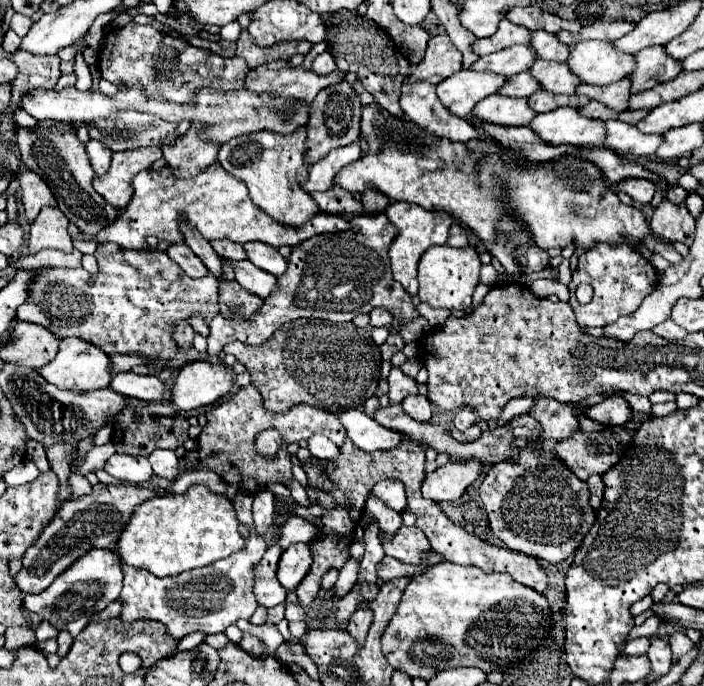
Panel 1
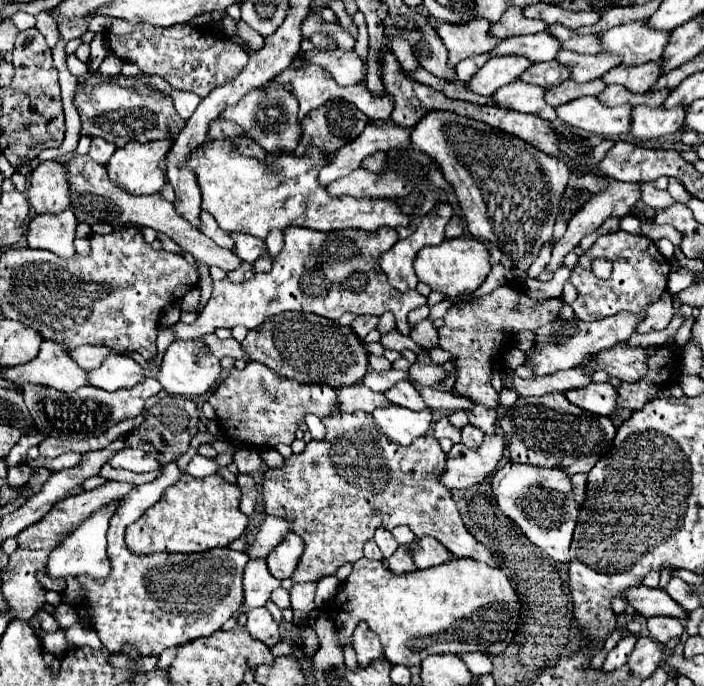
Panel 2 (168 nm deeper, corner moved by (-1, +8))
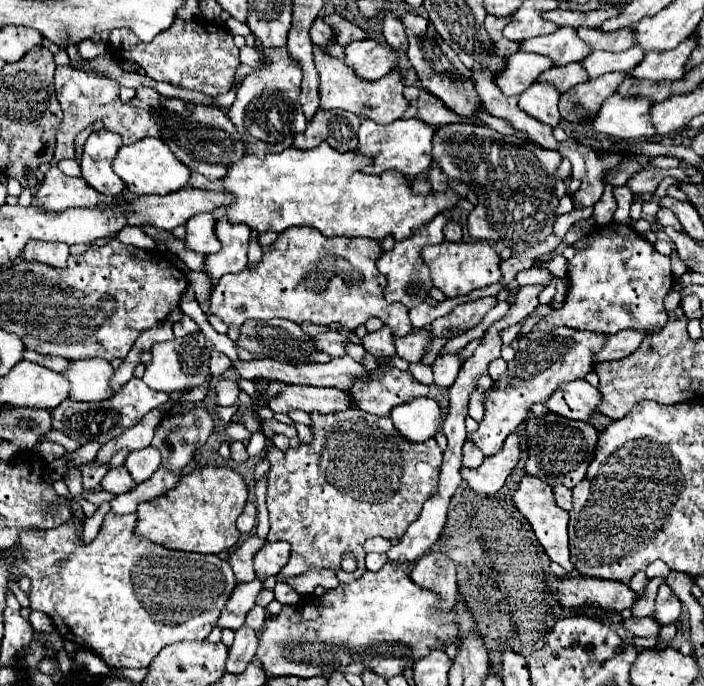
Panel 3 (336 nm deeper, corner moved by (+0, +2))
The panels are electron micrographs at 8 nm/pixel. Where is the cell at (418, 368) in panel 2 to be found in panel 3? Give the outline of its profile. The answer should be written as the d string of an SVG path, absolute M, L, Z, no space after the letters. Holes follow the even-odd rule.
M440 352L440 356L434 360L434 384L440 388L448 388L454 384L454 378L458 376L458 370L462 366L460 352Z

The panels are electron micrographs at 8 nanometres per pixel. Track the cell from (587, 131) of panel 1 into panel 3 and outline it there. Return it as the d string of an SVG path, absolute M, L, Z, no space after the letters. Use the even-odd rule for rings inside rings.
M612 94L604 100L592 128L616 140L648 140L654 136L650 106L654 104L648 98L622 98L622 94Z

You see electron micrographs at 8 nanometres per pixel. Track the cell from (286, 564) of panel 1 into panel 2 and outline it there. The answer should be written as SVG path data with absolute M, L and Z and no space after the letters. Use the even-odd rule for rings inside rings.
M293 532L265 558L267 560L267 566L271 570L271 574L279 580L283 578L289 578L297 564L299 564L299 556L303 554L303 538L301 536L295 536Z

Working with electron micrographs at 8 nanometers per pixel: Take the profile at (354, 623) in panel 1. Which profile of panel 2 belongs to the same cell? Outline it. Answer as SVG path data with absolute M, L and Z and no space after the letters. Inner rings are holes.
M359 622L357 628L355 628L355 632L353 632L353 648L355 648L355 652L357 652L357 662L359 662L359 666L361 666L361 664L367 666L367 664L373 662L377 656L379 656L379 658L383 656L379 638L377 638L375 632L371 632L371 630L367 628L367 624L363 624L363 622Z

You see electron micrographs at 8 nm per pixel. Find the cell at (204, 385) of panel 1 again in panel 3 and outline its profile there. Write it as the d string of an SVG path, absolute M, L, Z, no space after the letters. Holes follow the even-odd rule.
M194 332L194 334L188 334L184 338L176 338L176 340L170 340L170 342L158 342L158 344L152 346L150 352L152 352L152 362L146 366L142 380L152 390L172 394L172 392L178 392L178 390L202 386L204 380L210 374L210 368L208 368L210 348L208 348L202 332Z

